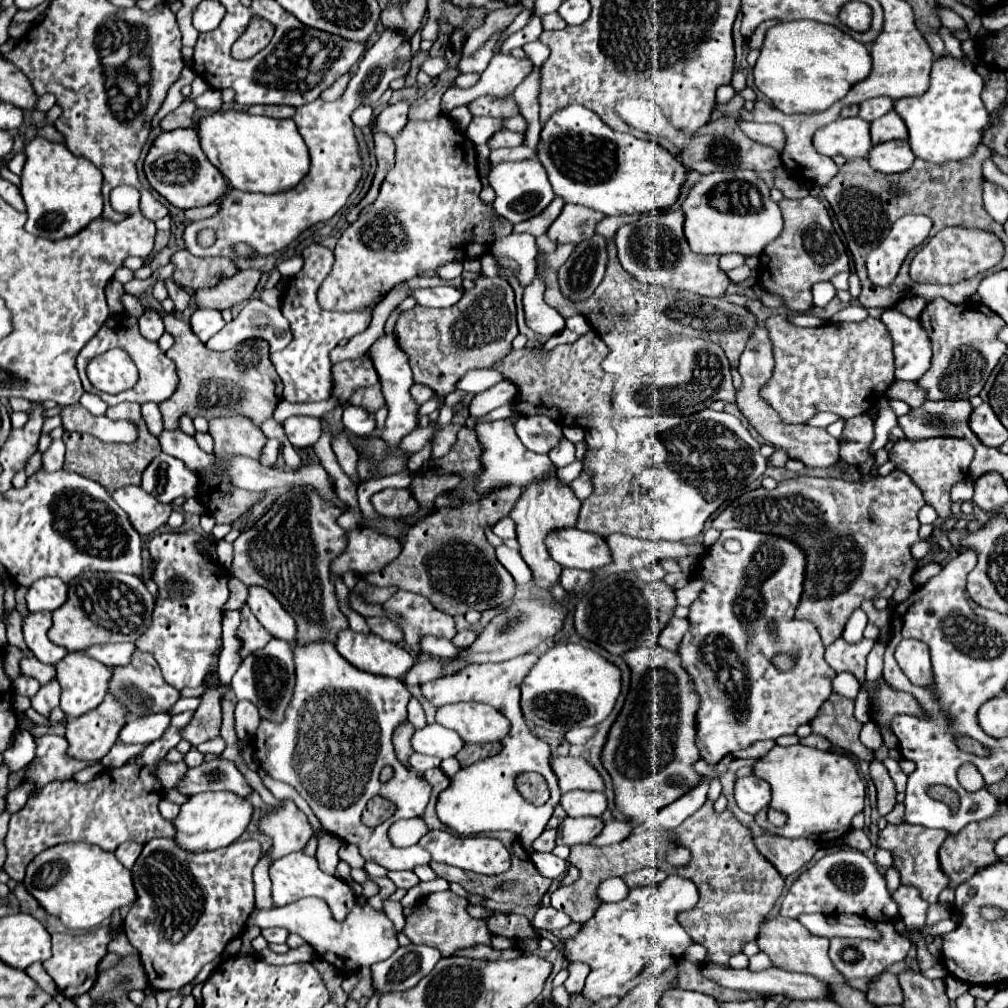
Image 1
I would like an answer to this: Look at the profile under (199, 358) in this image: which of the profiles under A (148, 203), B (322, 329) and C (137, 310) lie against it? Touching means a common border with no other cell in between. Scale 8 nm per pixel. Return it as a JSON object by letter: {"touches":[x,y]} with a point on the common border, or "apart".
{"A":"apart","B":{"touches":[277,373]},"C":"apart"}

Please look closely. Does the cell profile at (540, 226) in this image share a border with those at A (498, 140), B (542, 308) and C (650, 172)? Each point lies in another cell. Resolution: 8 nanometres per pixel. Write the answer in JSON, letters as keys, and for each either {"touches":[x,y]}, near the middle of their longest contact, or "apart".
{"A":"apart","B":"apart","C":{"touches":[561,198]}}

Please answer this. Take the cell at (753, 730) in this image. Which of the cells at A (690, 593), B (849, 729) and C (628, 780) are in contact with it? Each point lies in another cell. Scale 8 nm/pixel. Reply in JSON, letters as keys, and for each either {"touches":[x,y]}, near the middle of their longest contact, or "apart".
{"A":{"touches":[699,590]},"B":{"touches":[820,707]},"C":{"touches":[697,702]}}

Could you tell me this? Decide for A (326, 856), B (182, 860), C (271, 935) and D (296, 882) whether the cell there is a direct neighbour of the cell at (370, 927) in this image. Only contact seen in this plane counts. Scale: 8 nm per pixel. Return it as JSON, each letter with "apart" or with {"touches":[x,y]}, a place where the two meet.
{"A":"apart","B":{"touches":[248,917]},"C":{"touches":[276,926]},"D":{"touches":[326,904]}}

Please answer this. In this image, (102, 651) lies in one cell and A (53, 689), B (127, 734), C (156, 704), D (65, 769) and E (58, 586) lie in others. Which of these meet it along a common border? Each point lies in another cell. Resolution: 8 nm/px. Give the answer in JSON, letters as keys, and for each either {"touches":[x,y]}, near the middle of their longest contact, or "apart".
{"A":"apart","B":"apart","C":{"touches":[126,663]},"D":"apart","E":"apart"}

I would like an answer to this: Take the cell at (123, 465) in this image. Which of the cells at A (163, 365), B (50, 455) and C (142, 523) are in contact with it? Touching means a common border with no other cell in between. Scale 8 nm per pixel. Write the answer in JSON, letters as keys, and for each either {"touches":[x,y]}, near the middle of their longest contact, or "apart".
{"A":{"touches":[123,402]},"B":{"touches":[65,452]},"C":{"touches":[125,486]}}

